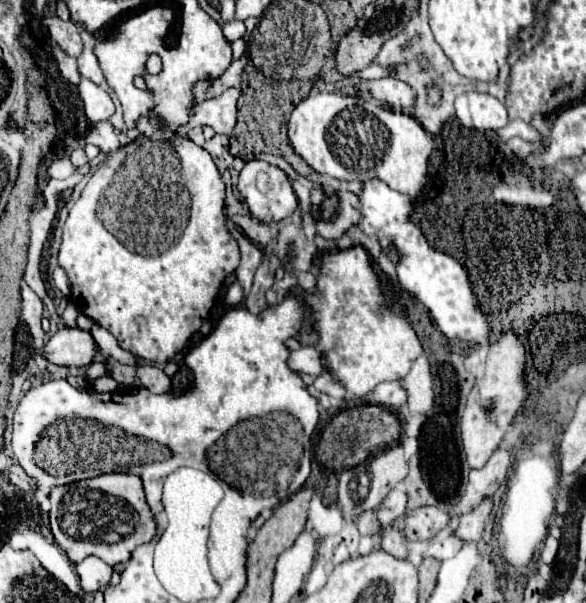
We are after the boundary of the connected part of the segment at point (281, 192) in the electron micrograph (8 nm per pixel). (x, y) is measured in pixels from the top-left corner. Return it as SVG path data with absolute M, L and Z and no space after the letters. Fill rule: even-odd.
M252 159L244 165L244 169L240 171L240 179L238 179L238 191L244 195L244 201L248 203L250 213L258 217L262 223L282 221L298 209L298 199L294 195L290 177L280 167L270 165L262 159Z

